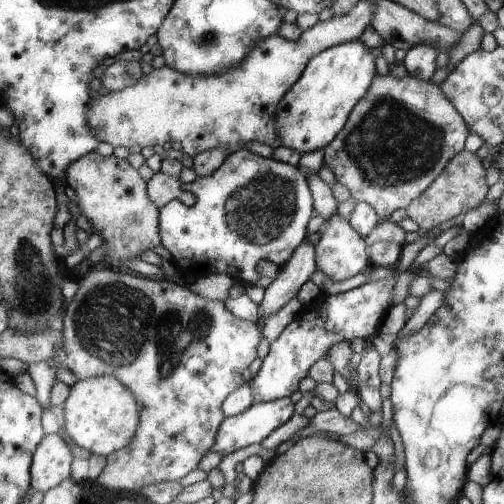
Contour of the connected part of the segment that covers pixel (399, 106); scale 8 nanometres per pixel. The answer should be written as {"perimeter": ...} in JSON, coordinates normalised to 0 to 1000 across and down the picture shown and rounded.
{"perimeter":[[[750,145],[720,194],[696,218],[681,258],[641,296],[643,327],[659,335],[675,365],[688,369],[696,393],[736,405],[758,437],[770,435],[782,417],[808,413],[871,353],[887,325],[923,298],[931,266],[927,240],[903,214],[901,202],[879,188],[871,169],[813,149],[782,155],[774,145]]]}

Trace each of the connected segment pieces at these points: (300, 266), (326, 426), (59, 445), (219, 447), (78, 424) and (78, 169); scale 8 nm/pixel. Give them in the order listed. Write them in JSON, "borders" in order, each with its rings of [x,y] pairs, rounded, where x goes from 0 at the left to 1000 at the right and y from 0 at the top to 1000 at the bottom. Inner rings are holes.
{"borders":[[[[603,476],[587,490],[585,504],[571,514],[571,524],[556,532],[558,542],[526,571],[520,601],[512,605],[514,635],[528,635],[589,587],[595,571],[627,534],[625,486]]],[[[655,812],[651,815],[629,817],[615,837],[595,849],[591,857],[579,863],[573,871],[558,877],[546,889],[546,901],[558,903],[565,899],[591,871],[599,867],[613,867],[615,863],[631,861],[635,857],[663,857],[671,865],[685,865],[718,849],[712,841],[700,835],[694,827],[683,827],[675,821],[671,812]]],[[[93,861],[69,901],[65,968],[91,980],[119,964],[131,948],[141,948],[147,913],[139,881],[119,861]]],[[[560,788],[526,800],[508,798],[484,817],[452,827],[437,839],[421,893],[456,901],[494,881],[516,879],[585,821],[583,804],[575,788]]],[[[202,744],[151,758],[129,798],[131,849],[141,869],[187,903],[218,905],[248,891],[278,847],[278,802],[270,780],[226,744]]],[[[183,304],[153,317],[137,335],[135,367],[143,367],[157,389],[157,409],[165,417],[177,440],[187,450],[187,460],[196,464],[204,484],[214,492],[212,508],[204,518],[210,530],[226,530],[230,536],[248,536],[244,520],[250,514],[276,510],[280,500],[292,494],[306,496],[321,484],[321,470],[315,462],[315,407],[296,389],[292,361],[282,353],[278,339],[252,315],[220,308],[216,312]]]]}

